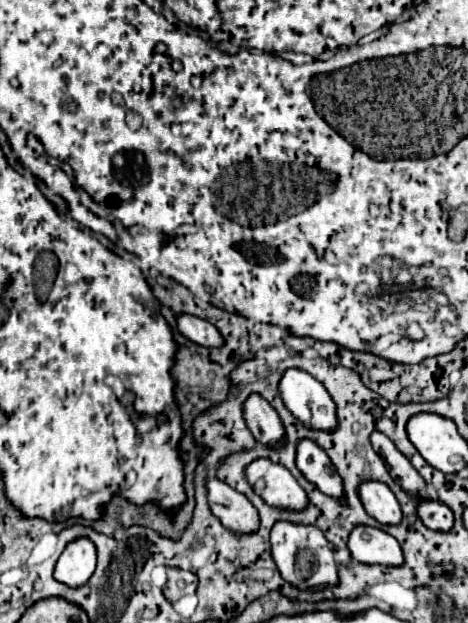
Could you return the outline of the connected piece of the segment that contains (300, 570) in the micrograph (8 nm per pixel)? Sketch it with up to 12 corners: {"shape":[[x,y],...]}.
{"shape":[[276,521],[272,557],[300,589],[336,585],[332,545],[314,525]]}

